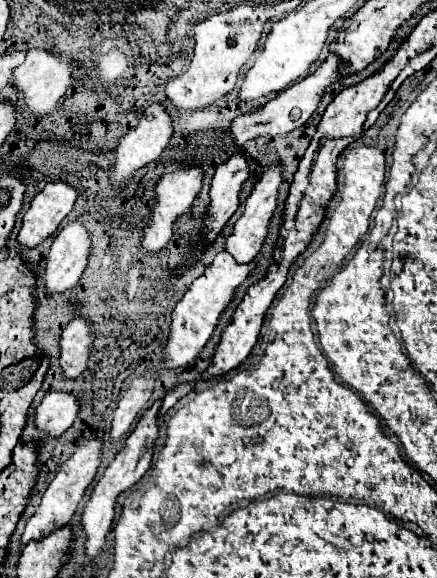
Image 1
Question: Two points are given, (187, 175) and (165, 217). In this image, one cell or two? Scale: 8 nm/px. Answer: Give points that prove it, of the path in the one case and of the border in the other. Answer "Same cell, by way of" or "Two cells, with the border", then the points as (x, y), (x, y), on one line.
Same cell, by way of (184, 196)

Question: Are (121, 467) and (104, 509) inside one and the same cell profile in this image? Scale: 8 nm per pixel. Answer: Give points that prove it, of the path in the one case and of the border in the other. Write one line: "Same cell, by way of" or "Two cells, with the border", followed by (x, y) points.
Same cell, by way of (114, 488)

